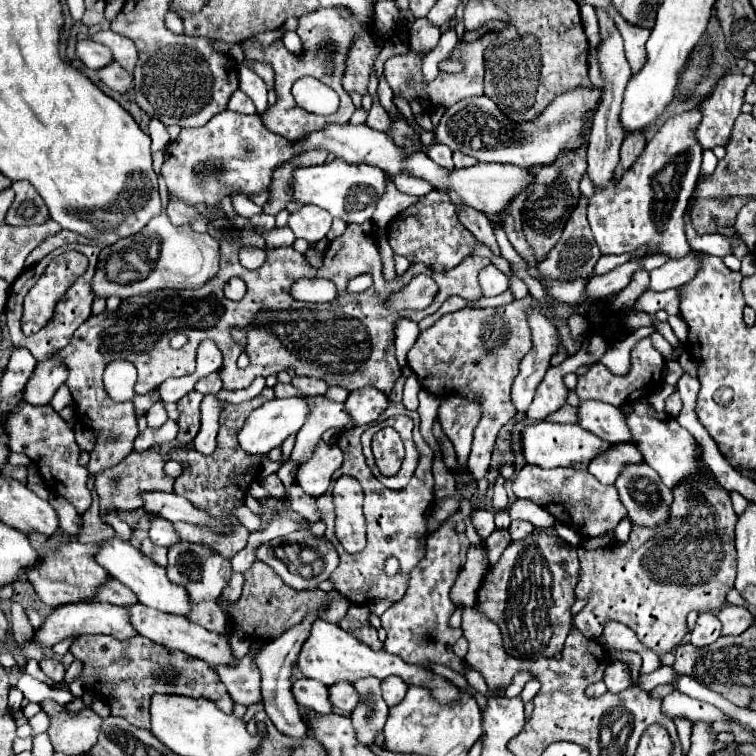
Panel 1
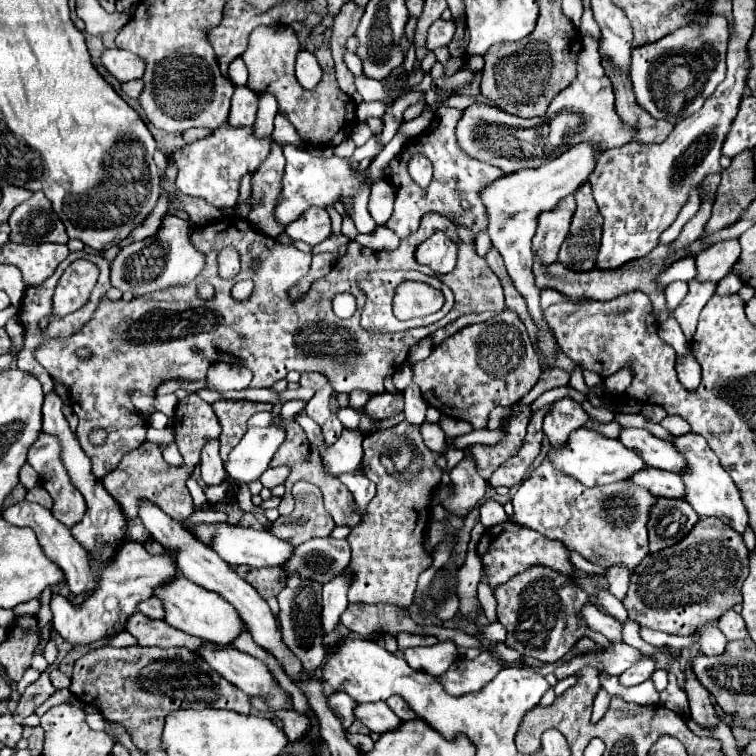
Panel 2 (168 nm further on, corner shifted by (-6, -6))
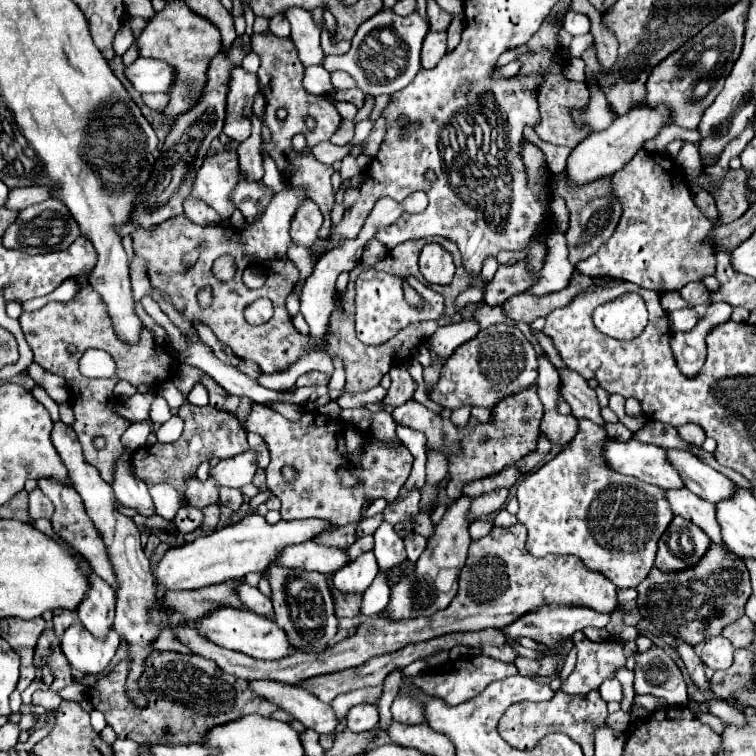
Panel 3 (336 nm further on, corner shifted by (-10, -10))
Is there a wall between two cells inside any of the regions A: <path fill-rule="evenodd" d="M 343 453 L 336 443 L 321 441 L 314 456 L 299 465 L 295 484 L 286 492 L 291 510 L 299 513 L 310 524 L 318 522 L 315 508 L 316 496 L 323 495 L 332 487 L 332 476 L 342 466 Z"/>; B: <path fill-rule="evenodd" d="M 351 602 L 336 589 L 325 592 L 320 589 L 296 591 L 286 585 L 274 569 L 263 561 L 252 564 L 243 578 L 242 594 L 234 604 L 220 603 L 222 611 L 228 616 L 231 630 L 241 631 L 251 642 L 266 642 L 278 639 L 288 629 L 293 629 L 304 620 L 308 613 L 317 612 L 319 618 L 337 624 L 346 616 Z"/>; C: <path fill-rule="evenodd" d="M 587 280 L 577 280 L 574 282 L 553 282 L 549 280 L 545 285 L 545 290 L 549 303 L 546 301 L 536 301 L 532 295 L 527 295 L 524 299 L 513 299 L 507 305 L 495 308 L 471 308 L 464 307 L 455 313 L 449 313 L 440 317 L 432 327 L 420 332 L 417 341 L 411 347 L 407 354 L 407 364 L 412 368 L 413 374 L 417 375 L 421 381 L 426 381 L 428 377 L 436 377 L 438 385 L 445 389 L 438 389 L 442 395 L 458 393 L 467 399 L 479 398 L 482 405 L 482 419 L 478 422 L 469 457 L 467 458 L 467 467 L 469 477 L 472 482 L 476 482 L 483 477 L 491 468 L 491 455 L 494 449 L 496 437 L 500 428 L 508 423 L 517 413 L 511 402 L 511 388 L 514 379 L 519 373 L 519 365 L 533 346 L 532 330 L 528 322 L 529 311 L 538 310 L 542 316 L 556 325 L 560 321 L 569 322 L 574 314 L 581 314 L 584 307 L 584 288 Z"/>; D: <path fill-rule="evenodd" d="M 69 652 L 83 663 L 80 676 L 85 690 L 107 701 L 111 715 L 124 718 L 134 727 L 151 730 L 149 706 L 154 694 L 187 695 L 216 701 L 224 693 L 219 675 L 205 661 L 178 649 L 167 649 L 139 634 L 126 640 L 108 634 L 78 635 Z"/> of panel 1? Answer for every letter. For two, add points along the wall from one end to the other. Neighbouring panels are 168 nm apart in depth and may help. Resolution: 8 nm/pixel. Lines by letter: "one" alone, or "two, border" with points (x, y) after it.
A: two, border (295, 484), (305, 492), (314, 498)
B: one
C: two, border (549, 296), (551, 295), (564, 302), (577, 304), (582, 307)
D: one

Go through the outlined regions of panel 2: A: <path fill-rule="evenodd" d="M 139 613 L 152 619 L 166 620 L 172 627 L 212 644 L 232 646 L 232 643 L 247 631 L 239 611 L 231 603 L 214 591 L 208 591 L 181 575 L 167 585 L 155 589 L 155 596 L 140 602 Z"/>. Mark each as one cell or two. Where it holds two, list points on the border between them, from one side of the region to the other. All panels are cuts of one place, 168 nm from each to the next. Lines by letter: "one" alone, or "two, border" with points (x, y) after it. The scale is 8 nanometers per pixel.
A: two, border (155, 596), (162, 601), (166, 613), (165, 619)

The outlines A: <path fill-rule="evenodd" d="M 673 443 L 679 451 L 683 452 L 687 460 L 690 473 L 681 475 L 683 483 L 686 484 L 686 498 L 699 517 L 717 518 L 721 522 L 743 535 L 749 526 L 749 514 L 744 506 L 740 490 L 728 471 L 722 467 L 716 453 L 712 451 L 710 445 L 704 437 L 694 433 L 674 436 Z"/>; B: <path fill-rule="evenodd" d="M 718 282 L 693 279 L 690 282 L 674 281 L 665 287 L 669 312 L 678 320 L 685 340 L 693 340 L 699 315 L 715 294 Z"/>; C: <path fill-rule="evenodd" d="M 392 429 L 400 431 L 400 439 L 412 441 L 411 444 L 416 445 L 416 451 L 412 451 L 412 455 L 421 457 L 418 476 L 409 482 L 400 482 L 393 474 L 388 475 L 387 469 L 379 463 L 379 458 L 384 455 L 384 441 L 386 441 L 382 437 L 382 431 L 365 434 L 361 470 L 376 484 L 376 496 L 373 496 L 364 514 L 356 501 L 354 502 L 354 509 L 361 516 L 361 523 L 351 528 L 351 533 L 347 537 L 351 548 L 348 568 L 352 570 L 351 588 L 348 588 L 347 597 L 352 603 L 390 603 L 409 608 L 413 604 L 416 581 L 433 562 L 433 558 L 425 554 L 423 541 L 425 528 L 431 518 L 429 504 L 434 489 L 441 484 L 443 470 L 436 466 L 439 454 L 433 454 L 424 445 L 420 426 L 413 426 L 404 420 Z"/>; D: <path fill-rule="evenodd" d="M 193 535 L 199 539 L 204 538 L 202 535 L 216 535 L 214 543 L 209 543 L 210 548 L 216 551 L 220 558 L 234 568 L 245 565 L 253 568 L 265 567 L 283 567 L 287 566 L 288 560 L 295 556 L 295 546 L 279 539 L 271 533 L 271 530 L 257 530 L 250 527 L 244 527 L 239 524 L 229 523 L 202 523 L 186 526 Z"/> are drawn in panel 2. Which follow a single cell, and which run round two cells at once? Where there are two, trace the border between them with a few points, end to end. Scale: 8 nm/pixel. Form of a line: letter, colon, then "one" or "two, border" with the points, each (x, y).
A: one
B: two, border (689, 282), (687, 292), (673, 309), (672, 313)
C: one
D: one

